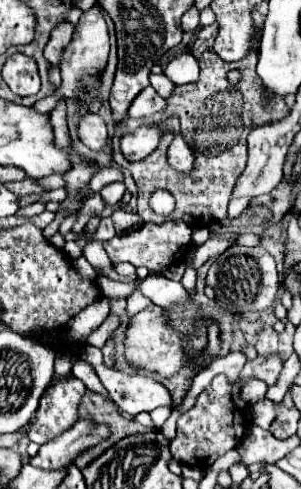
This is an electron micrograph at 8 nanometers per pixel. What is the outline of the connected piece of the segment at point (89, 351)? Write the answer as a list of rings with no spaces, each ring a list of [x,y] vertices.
[[[84,346],[80,350],[80,358],[94,364],[94,370],[102,382],[102,386],[110,392],[112,400],[130,416],[138,412],[150,412],[158,406],[170,406],[168,390],[156,382],[152,376],[144,376],[138,372],[124,374],[104,365],[103,354],[96,346]]]

